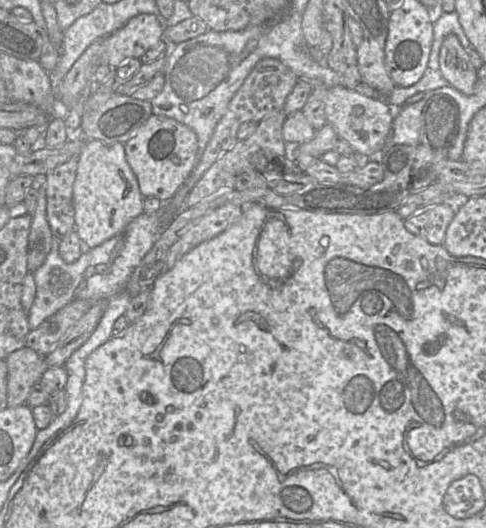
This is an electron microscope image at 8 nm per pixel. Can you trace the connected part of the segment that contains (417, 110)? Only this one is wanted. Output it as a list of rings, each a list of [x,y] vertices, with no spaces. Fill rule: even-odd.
[[[421,101],[400,107],[393,119],[388,139],[397,144],[415,144],[419,138],[422,109],[423,102]]]

